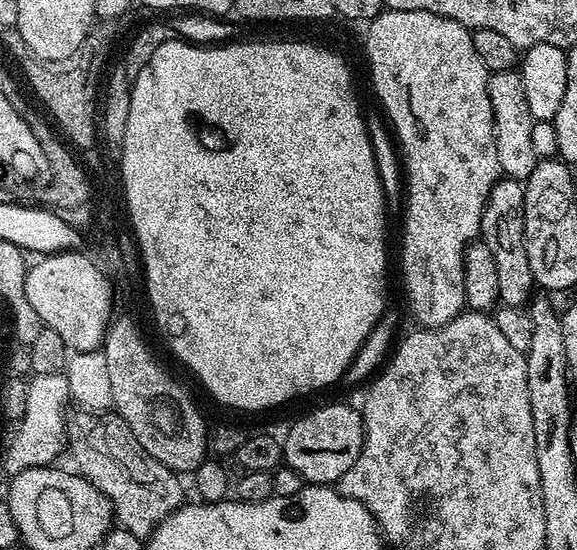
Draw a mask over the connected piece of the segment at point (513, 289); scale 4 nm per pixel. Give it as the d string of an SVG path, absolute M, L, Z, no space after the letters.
M498 178L487 196L487 204L483 208L480 241L491 248L491 256L495 259L495 272L499 275L499 302L502 307L524 307L530 301L535 290L531 264L527 260L527 244L525 243L525 188L518 179Z

